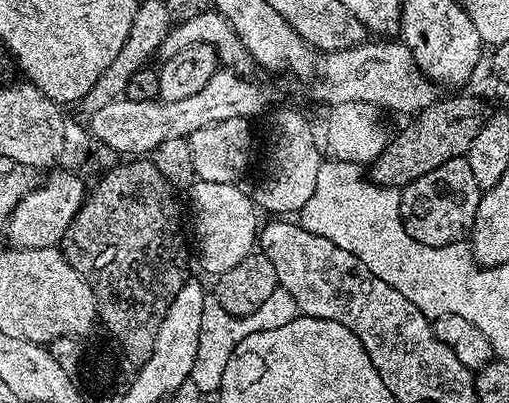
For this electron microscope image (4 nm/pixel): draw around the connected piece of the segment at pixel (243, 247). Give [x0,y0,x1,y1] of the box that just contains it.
[194,182,260,278]

